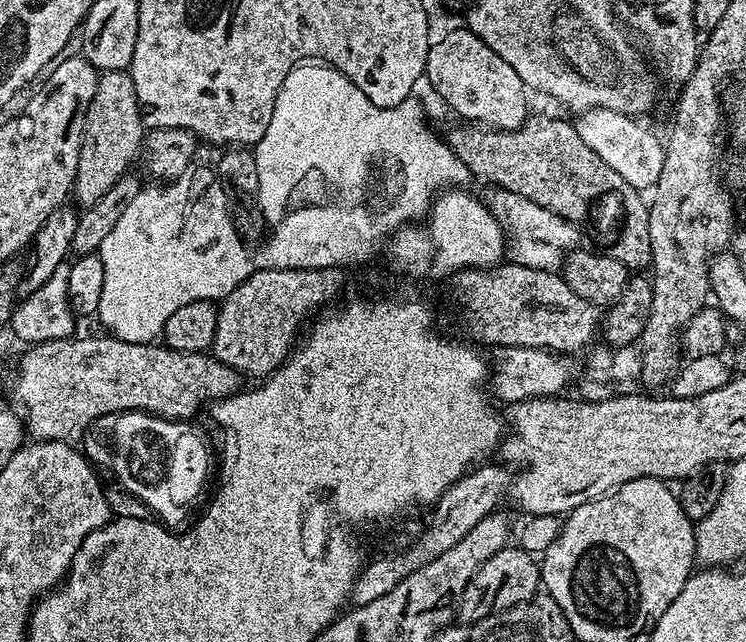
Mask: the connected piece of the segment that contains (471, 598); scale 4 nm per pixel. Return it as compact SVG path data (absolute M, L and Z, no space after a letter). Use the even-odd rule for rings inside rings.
M506 546L490 557L474 574L474 578L470 578L466 590L462 590L458 609L459 623L473 624L493 612L505 612L515 604L524 604L537 595L540 587L540 565L537 557L519 546Z

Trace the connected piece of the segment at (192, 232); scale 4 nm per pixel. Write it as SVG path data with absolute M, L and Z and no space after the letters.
M193 166L186 169L176 180L167 181L160 187L164 188L141 187L137 196L129 199L128 204L122 210L122 218L118 218L114 230L110 230L110 234L106 234L98 253L102 258L104 277L102 278L102 302L98 302L96 316L98 320L104 323L103 331L105 333L115 336L117 340L125 340L135 344L155 341L163 333L166 318L170 318L170 314L174 314L174 310L178 310L178 306L186 306L186 302L198 302L199 300L219 302L240 285L238 278L226 276L226 242L220 240L220 200L226 195L226 192L222 187L221 177L219 175L215 176L208 168Z

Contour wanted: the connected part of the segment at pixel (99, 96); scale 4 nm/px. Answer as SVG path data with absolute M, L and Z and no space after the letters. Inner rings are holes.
M127 71L105 72L96 81L94 98L84 110L78 168L71 195L80 206L96 204L129 171L132 159L139 157L146 135L142 105L134 94L134 82Z

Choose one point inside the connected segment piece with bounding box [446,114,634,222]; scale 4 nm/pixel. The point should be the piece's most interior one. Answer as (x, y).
(546, 160)

